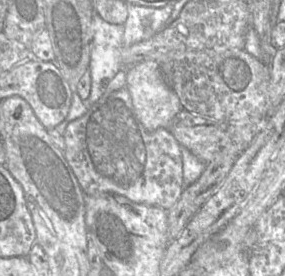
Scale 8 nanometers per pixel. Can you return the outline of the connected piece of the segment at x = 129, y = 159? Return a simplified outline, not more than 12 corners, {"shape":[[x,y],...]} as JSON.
{"shape":[[127,87],[63,134],[85,195],[165,211],[184,188],[181,145],[148,131]]}

